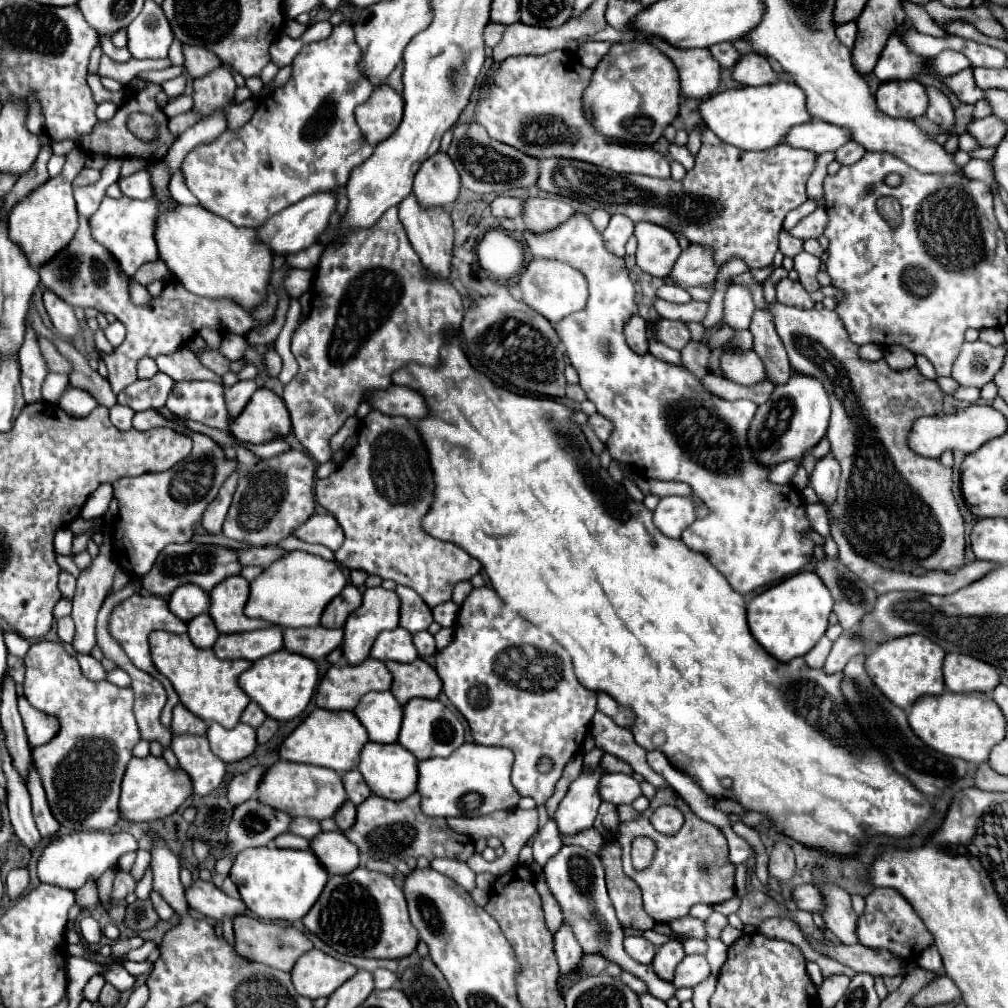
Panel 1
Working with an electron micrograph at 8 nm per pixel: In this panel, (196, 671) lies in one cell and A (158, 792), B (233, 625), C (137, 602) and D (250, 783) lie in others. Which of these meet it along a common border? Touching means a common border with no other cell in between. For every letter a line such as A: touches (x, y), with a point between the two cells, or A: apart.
A: apart
B: apart
C: touches (153, 661)
D: apart

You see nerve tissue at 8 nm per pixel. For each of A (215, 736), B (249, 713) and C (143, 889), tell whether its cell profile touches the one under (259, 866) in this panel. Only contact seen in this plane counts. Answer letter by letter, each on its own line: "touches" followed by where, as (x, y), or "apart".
A: apart
B: apart
C: apart

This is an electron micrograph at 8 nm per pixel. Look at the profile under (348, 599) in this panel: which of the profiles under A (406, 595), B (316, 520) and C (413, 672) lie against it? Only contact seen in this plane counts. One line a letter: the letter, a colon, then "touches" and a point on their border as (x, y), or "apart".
A: apart
B: apart
C: apart

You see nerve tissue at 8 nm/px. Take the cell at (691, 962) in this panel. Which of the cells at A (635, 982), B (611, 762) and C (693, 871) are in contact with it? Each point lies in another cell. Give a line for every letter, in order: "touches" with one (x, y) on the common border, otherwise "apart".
A: apart
B: apart
C: apart

